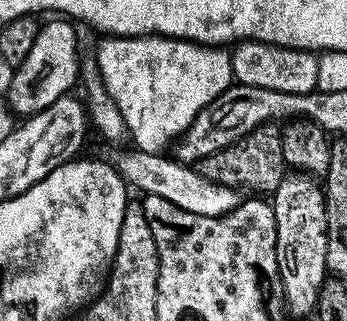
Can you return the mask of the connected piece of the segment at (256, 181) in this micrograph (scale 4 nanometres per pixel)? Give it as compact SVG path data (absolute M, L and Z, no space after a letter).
M276 123L259 126L251 130L251 134L247 134L245 139L203 158L195 167L199 174L203 174L203 178L211 178L211 182L219 182L238 190L250 188L253 191L250 193L253 194L271 194L287 175L281 128Z

